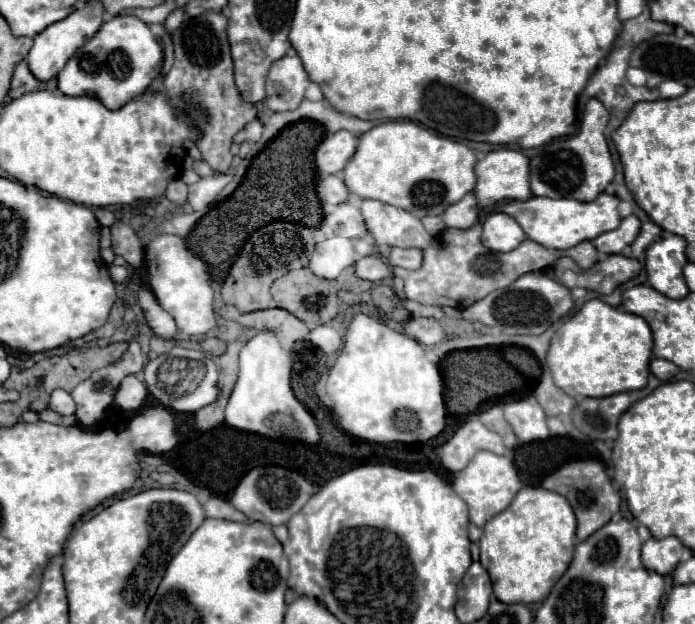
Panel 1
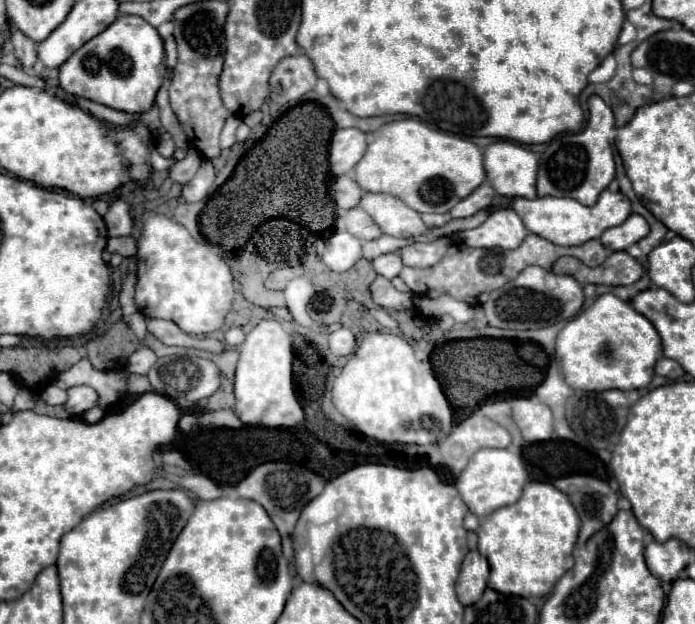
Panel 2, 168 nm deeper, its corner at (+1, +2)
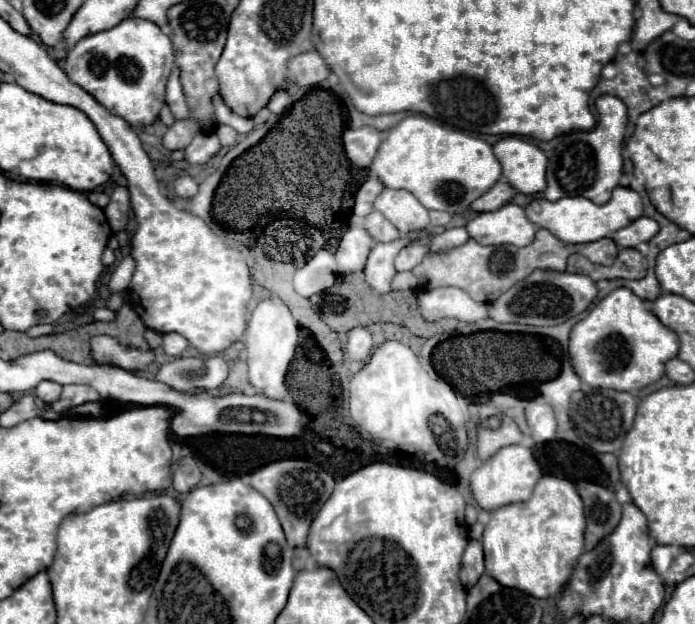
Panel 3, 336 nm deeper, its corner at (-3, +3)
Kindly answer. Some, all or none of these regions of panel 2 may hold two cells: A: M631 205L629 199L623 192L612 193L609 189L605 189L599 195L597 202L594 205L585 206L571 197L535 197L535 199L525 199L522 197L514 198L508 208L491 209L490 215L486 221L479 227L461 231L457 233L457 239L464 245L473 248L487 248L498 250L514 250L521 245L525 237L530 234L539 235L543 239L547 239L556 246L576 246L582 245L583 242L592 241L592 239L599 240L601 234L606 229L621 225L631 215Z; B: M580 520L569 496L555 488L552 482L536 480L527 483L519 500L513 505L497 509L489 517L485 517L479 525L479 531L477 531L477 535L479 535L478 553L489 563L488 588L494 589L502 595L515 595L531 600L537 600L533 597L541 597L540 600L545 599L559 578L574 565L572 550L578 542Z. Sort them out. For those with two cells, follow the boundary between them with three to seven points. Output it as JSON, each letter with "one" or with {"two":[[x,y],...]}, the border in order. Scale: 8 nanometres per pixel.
{"A":{"two":[[509,207],[517,214],[529,232]]},"B":"one"}

